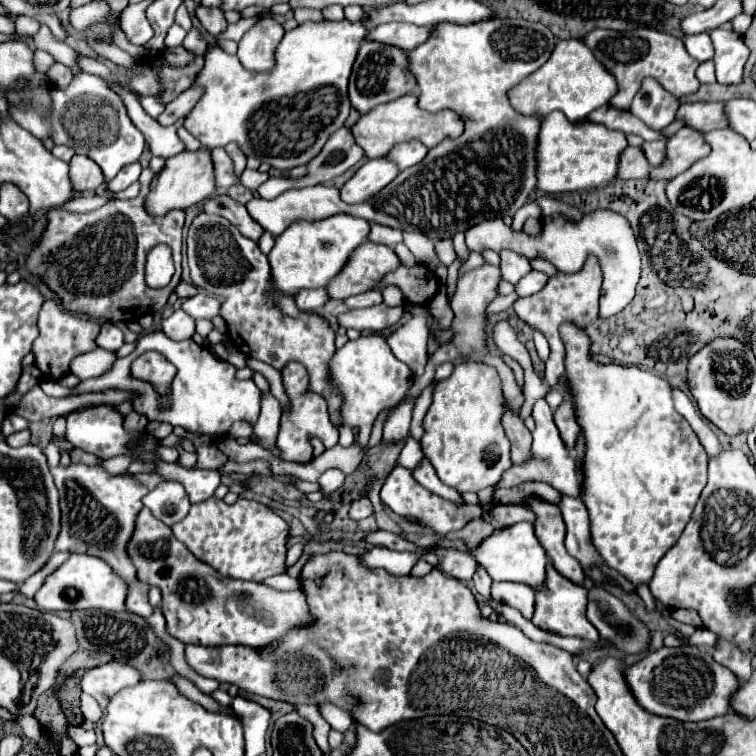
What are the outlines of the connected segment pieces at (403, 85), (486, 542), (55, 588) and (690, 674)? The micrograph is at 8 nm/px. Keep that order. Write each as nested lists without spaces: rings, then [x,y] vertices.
[[[375,41],[363,43],[349,79],[349,99],[357,111],[367,113],[375,105],[393,101],[397,97],[413,93],[415,89],[417,89],[415,75],[411,75],[407,67],[407,53],[403,53],[403,49],[385,43],[375,43]]]
[[[515,523],[503,529],[495,529],[489,537],[485,537],[475,547],[469,547],[463,539],[441,539],[429,549],[455,549],[471,555],[479,565],[487,569],[493,581],[517,581],[527,583],[529,587],[537,587],[545,579],[545,563],[547,555],[541,547],[541,543],[535,539],[535,527],[533,523]]]
[[[71,553],[69,559],[55,569],[41,589],[35,593],[35,603],[39,611],[73,611],[73,609],[101,609],[101,611],[123,611],[125,609],[127,585],[121,581],[113,569],[97,557]]]
[[[661,647],[625,669],[627,683],[637,703],[649,713],[679,721],[705,721],[731,711],[731,695],[741,687],[739,679],[721,667],[699,647]]]

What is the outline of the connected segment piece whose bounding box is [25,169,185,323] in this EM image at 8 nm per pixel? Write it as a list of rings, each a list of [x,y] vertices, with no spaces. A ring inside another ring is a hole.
[[[143,169],[139,181],[141,181],[141,193],[129,201],[113,199],[107,201],[103,207],[91,213],[69,213],[69,211],[49,211],[47,213],[47,225],[37,241],[37,245],[29,251],[25,269],[29,269],[31,275],[39,277],[61,301],[61,305],[79,315],[87,315],[95,321],[111,321],[111,323],[129,323],[137,321],[139,317],[147,313],[157,313],[165,307],[169,295],[181,281],[181,227],[185,221],[183,211],[169,211],[167,215],[151,215],[147,211],[147,195],[151,189],[153,179],[151,169]],[[157,243],[167,243],[173,249],[175,259],[175,275],[171,283],[163,289],[149,289],[145,285],[145,255],[151,247]]]

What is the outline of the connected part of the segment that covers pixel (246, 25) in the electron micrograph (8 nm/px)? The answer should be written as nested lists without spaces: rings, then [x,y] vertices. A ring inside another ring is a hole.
[[[255,16],[252,18],[241,18],[237,23],[229,24],[227,30],[221,34],[219,37],[215,37],[215,43],[219,41],[219,39],[231,39],[235,42],[239,42],[243,35],[255,25],[259,16]]]

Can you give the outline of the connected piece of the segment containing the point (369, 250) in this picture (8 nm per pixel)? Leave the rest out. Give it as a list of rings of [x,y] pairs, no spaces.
[[[365,241],[355,249],[347,267],[329,283],[329,295],[331,299],[347,299],[351,295],[377,289],[383,275],[397,267],[401,267],[401,259],[391,247]]]

